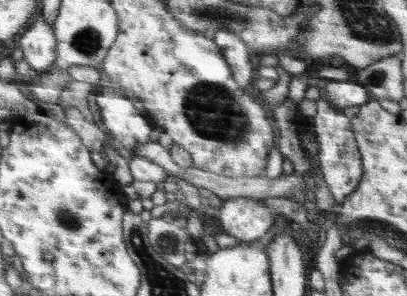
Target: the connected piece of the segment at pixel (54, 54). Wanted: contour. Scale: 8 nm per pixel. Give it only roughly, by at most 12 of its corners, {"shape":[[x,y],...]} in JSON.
{"shape":[[44,16],[18,38],[39,74],[59,53],[55,26]]}

